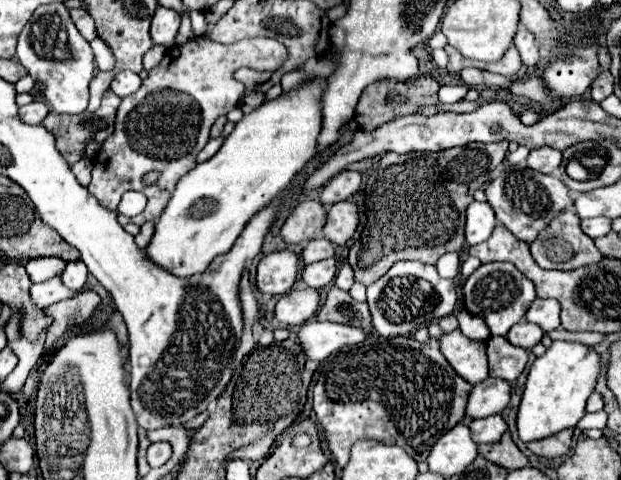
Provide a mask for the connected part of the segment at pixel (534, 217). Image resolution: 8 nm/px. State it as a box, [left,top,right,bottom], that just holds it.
[485,167,571,243]

